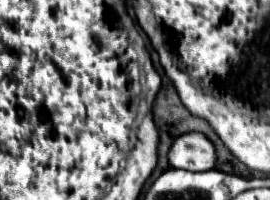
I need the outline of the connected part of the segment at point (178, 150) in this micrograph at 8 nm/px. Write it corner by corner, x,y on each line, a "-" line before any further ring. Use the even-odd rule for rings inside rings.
198,132
182,134
174,140
168,150
168,162
172,168
182,168
190,172
212,170
216,162
216,152
212,142

